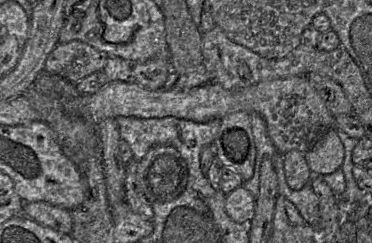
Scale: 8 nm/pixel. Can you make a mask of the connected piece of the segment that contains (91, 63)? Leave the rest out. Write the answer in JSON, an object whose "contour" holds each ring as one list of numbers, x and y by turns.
{"contour":[[78,40,60,43,48,55,44,71,77,83,88,75,102,71,108,57,106,53]]}

